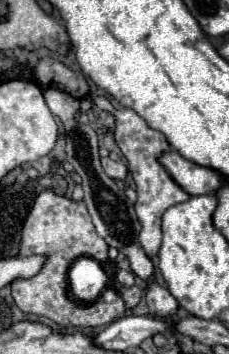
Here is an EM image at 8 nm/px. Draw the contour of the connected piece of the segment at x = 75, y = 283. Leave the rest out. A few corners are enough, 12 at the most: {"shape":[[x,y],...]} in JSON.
{"shape":[[77,258],[69,268],[75,300],[93,302],[108,276],[93,258]]}

